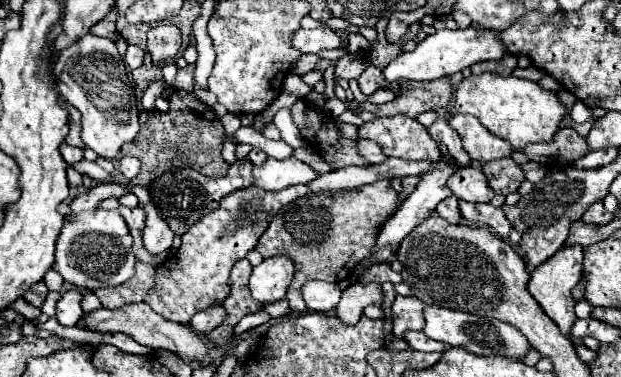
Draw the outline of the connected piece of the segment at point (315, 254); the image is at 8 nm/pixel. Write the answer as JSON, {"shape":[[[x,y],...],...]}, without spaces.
{"shape":[[[376,181],[350,191],[310,193],[308,197],[300,197],[292,205],[280,209],[258,239],[256,251],[260,255],[288,255],[294,259],[296,275],[286,293],[294,313],[308,311],[308,307],[302,305],[302,287],[308,281],[322,279],[340,283],[354,273],[354,267],[374,249],[378,225],[394,213],[396,199],[398,193],[390,187],[390,181]]]}

